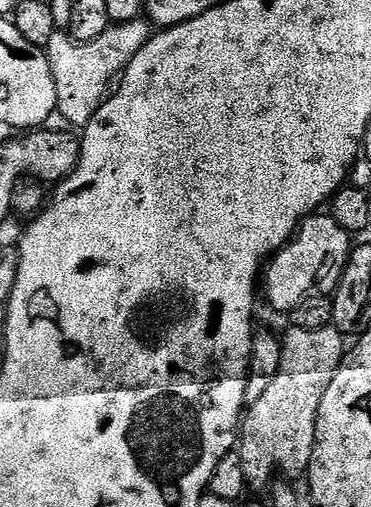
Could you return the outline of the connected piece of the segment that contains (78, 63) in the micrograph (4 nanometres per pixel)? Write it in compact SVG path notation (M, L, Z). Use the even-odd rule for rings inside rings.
M143 19L114 24L95 41L85 44L74 42L66 30L56 30L45 52L55 77L58 114L79 129L89 124L108 96L111 81L124 72L152 35L152 26Z

